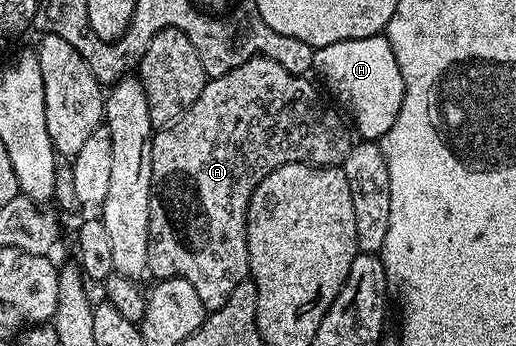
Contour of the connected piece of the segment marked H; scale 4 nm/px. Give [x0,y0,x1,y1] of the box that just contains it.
[312,35,405,142]

